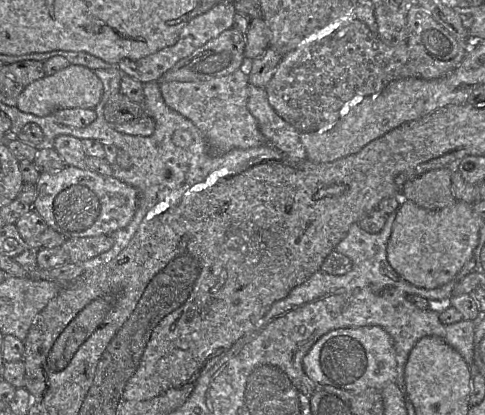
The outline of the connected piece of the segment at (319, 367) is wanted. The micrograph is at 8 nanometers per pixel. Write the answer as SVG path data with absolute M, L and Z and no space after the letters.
M371 325L336 329L323 335L307 352L302 361L307 377L315 386L332 386L352 393L369 388L383 389L391 382L396 383L397 362L393 340L380 326Z

